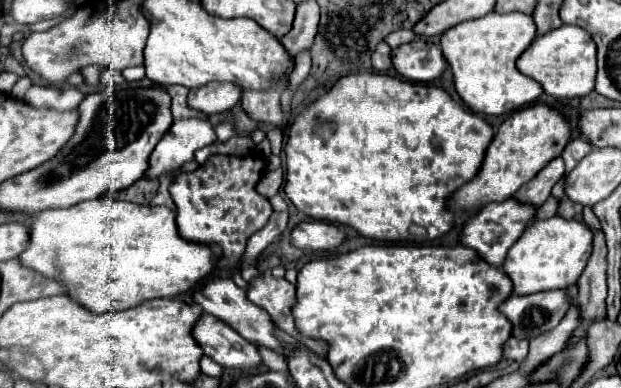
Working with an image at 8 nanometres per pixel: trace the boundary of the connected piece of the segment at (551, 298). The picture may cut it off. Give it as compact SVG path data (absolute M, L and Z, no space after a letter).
M552 290L528 296L512 294L500 306L500 312L506 312L508 320L512 320L512 336L532 340L542 332L556 328L556 324L560 324L572 306L574 302L566 290Z

